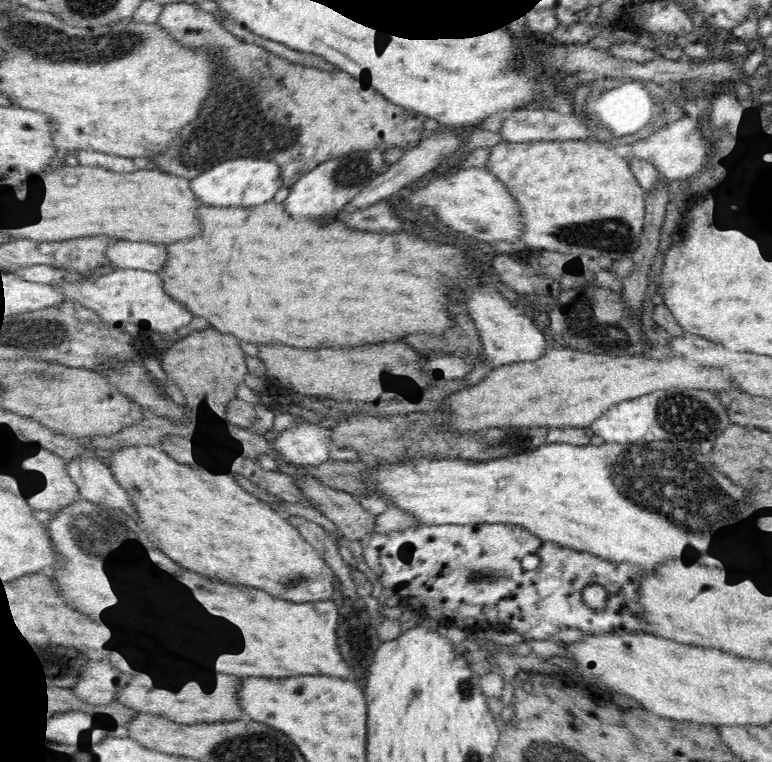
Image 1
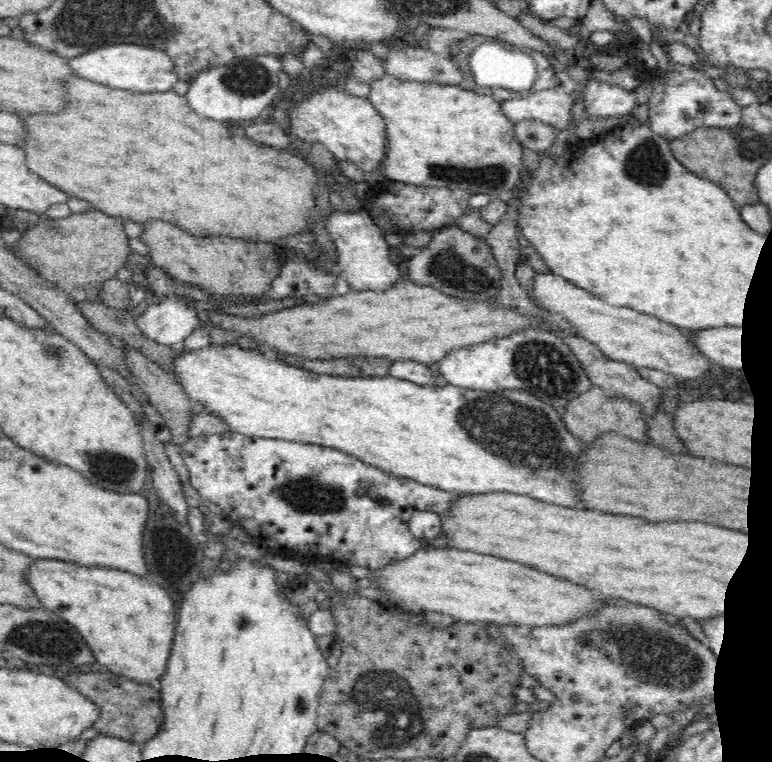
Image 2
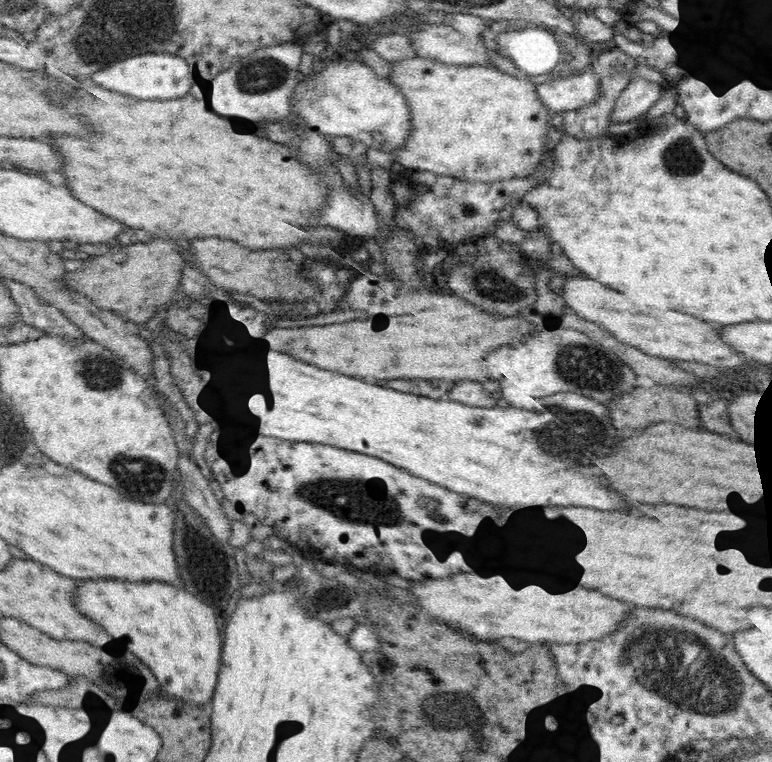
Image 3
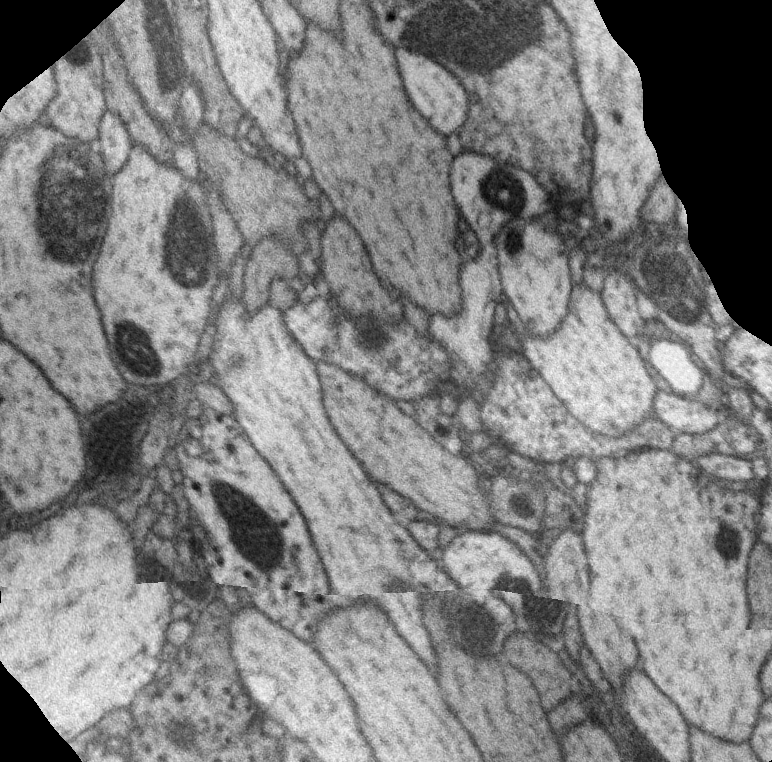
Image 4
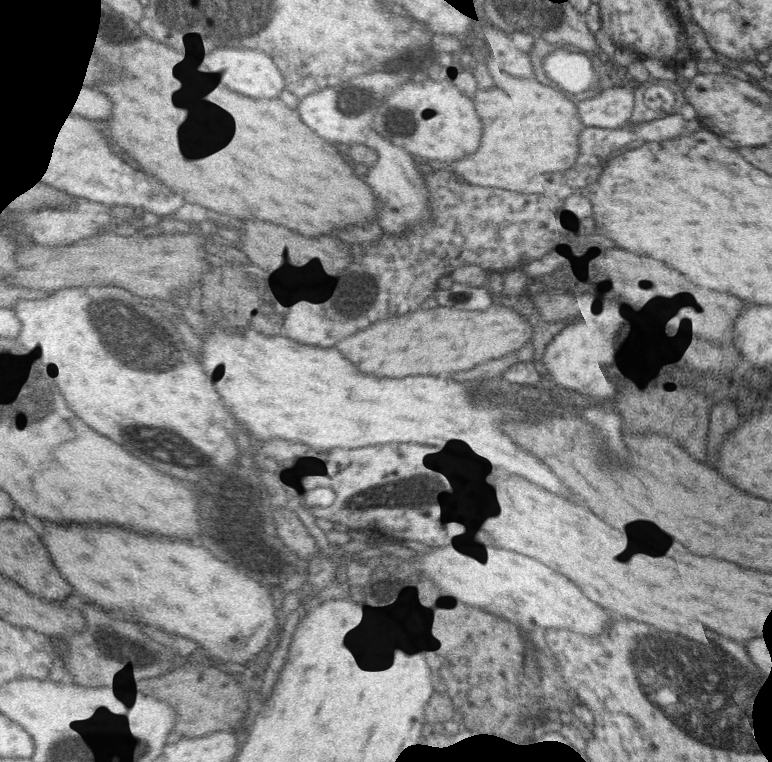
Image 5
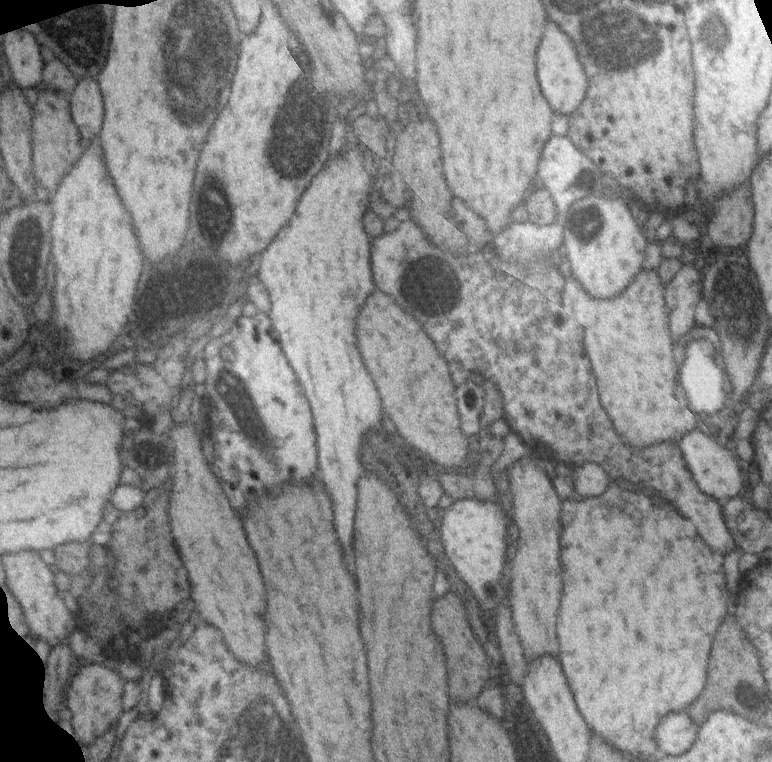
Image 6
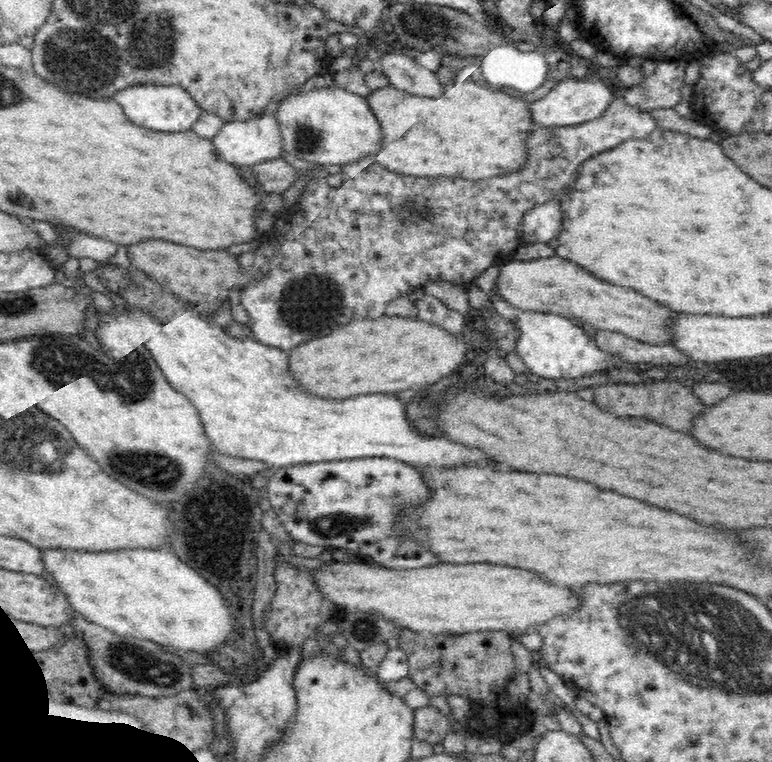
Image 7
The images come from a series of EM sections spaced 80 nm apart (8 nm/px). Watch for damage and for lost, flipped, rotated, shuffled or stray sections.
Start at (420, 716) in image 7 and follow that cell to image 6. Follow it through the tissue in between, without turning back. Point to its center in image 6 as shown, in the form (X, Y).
(73, 559)

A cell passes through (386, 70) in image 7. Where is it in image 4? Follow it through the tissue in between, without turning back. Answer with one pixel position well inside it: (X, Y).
(620, 300)

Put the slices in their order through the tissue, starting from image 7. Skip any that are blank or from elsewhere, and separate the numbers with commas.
7, 6, 5, 4, 3, 2, 1

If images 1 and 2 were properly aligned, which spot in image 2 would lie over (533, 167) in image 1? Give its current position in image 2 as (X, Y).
(422, 109)

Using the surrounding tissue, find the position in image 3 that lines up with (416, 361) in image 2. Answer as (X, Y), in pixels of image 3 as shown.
(476, 387)

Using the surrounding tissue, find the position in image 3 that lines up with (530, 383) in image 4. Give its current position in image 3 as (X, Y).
(412, 181)

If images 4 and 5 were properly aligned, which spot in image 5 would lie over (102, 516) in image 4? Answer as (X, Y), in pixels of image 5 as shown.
(320, 603)

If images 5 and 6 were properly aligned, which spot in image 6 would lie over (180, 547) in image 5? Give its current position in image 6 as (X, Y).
(129, 275)

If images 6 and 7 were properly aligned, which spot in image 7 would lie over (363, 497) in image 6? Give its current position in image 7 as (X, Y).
(484, 442)

